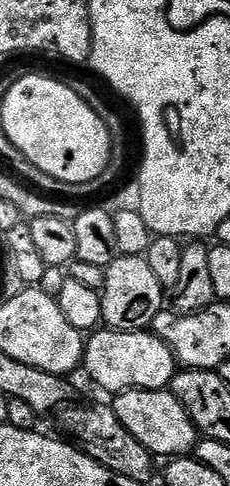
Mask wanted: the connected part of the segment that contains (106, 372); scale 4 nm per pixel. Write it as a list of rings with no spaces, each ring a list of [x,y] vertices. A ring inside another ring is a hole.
[[[100,328],[90,334],[83,351],[82,368],[110,395],[127,389],[167,389],[177,372],[177,362],[168,345],[150,331],[122,333]]]

